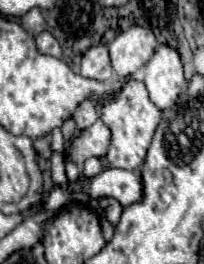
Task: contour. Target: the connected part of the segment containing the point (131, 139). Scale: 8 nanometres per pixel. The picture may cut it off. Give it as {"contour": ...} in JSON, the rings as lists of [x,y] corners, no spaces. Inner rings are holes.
{"contour":[[[128,78],[124,82],[124,86],[120,88],[120,92],[112,100],[100,102],[98,106],[100,106],[100,120],[112,132],[112,142],[104,156],[106,162],[114,168],[124,168],[124,170],[136,172],[144,162],[144,156],[152,142],[154,130],[160,122],[160,110],[148,98],[148,90],[146,90],[144,82],[140,82],[136,78]]]}

